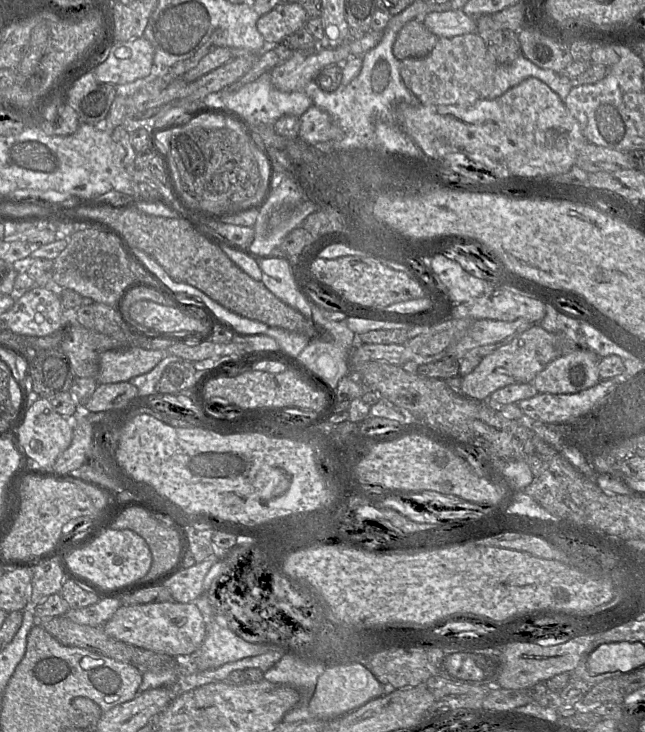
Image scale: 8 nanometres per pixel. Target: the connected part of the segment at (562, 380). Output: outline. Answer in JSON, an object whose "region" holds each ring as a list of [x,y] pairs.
{"region":[[[579,349],[548,363],[532,383],[539,393],[576,393],[600,381],[600,357],[589,349]]]}

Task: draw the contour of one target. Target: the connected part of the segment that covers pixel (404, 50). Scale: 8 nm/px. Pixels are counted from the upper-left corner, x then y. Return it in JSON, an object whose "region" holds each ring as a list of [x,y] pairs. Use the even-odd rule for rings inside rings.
{"region":[[[410,20],[398,32],[392,51],[398,60],[423,58],[434,48],[438,37],[421,20]]]}

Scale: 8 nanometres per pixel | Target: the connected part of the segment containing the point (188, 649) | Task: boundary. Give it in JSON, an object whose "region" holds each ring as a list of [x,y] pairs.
{"region":[[[194,602],[122,605],[103,625],[103,629],[109,636],[122,642],[182,660],[202,645],[206,636],[206,618]]]}

